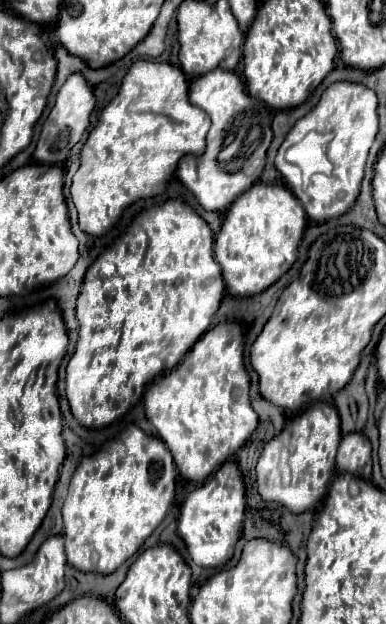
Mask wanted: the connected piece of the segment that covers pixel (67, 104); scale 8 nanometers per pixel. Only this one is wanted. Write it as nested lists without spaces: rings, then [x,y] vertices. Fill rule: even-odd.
[[[73,72],[67,82],[61,86],[59,94],[57,94],[57,100],[55,100],[55,106],[51,110],[51,114],[47,116],[47,120],[43,122],[43,130],[41,130],[41,136],[39,136],[39,142],[37,142],[37,148],[35,148],[35,158],[41,162],[41,164],[63,164],[67,154],[69,154],[69,148],[75,146],[81,136],[85,134],[85,130],[89,128],[89,116],[95,108],[95,94],[93,94],[93,86],[89,86],[89,82],[85,80],[85,76],[81,72]]]

